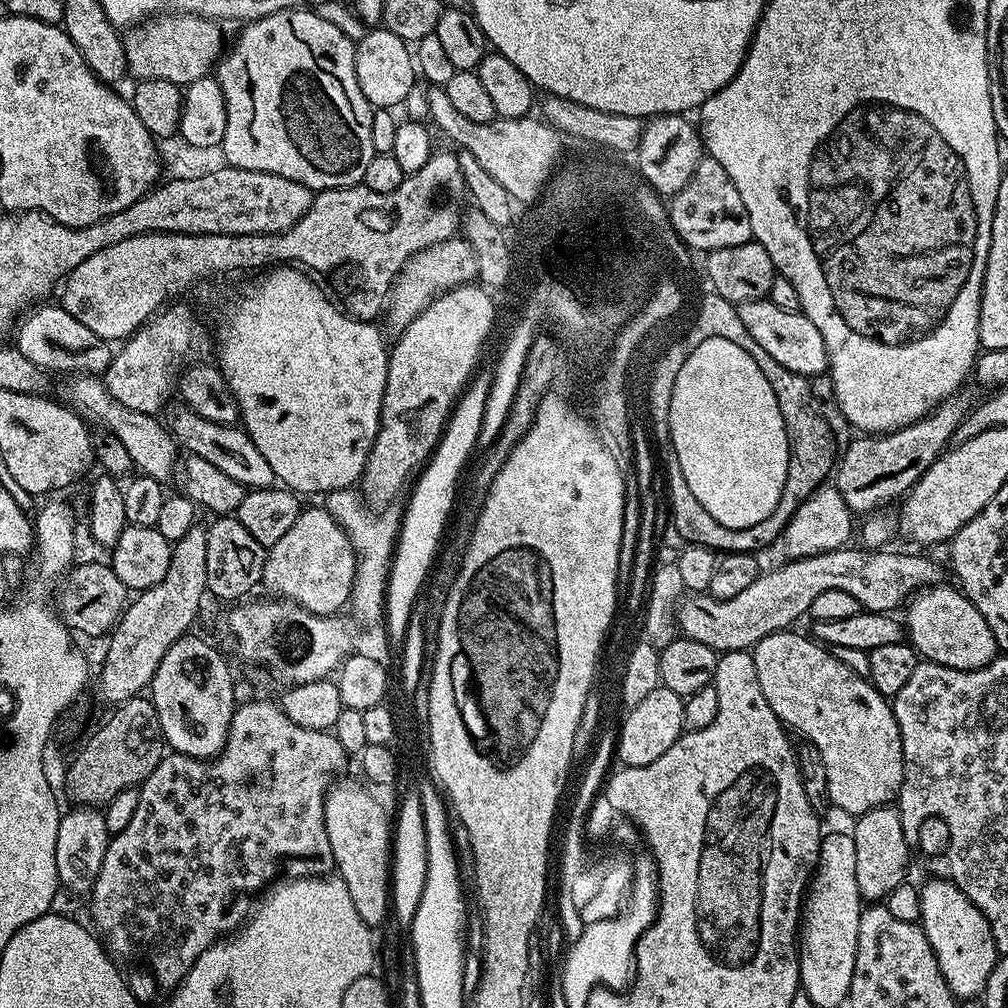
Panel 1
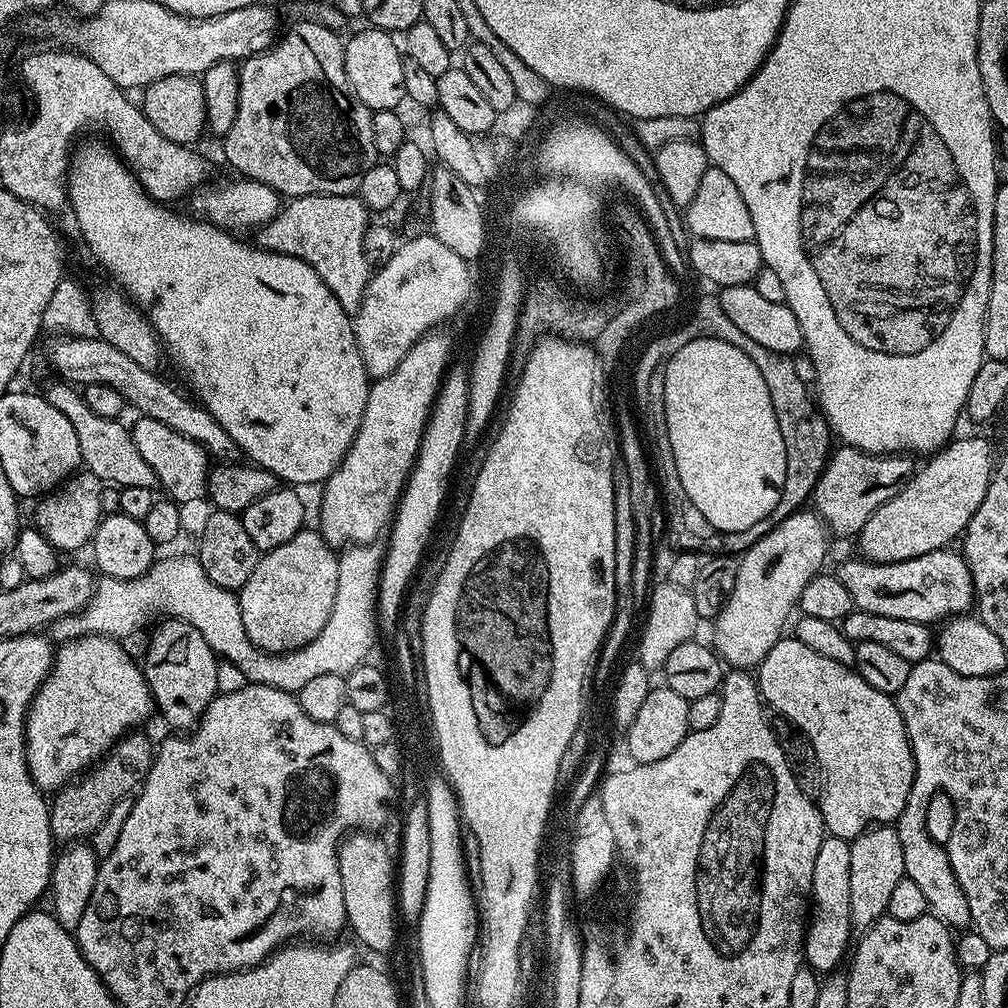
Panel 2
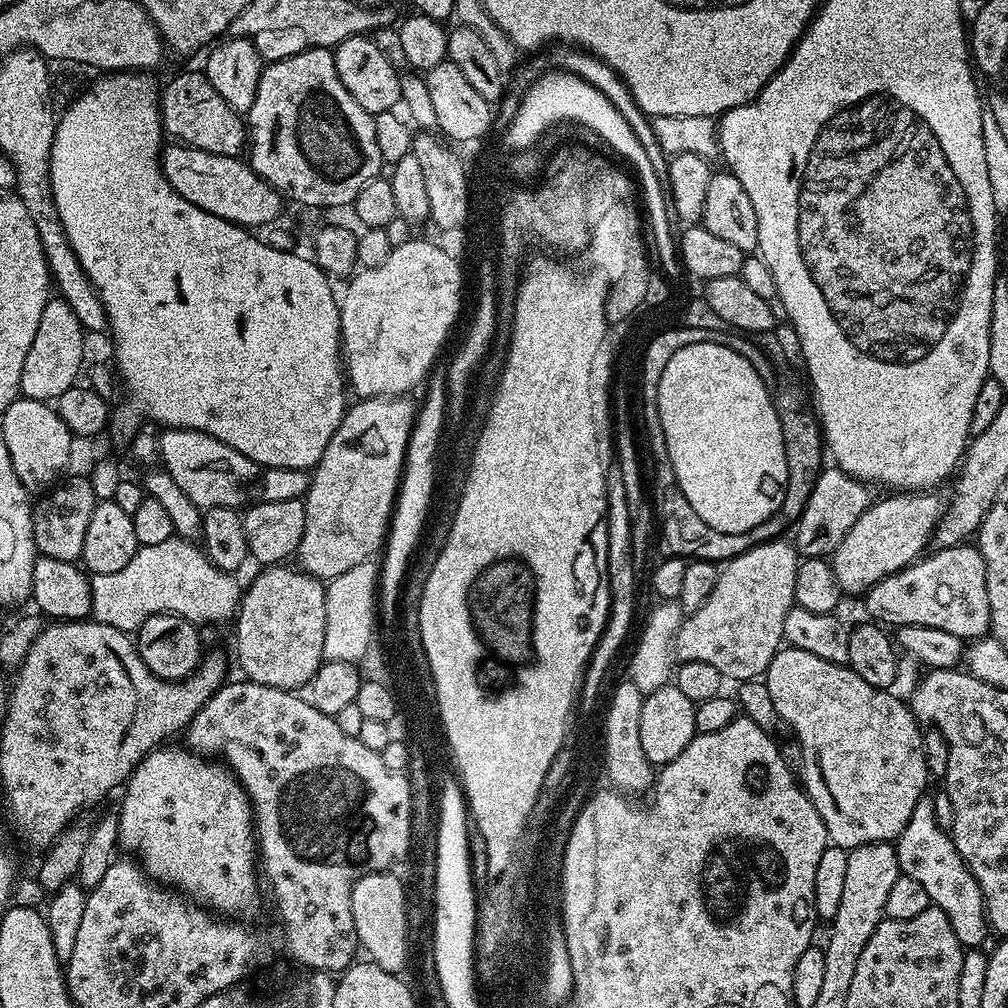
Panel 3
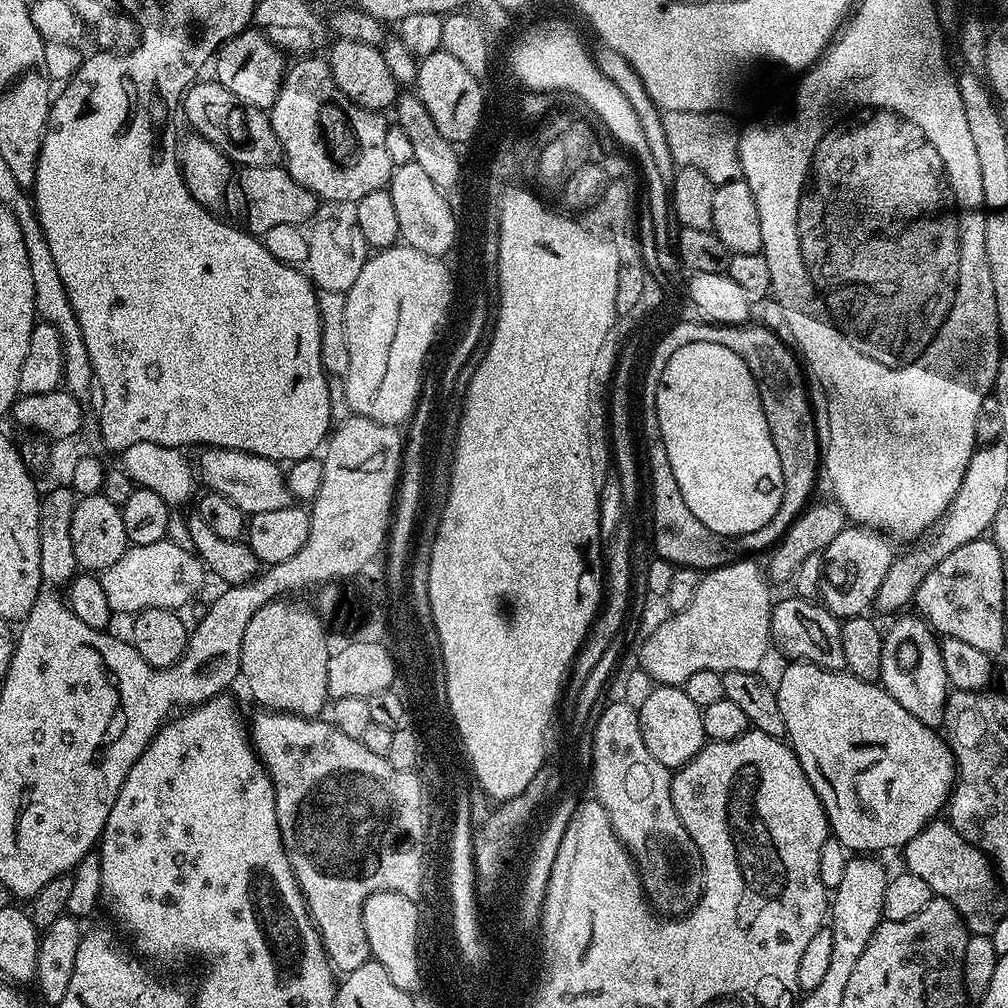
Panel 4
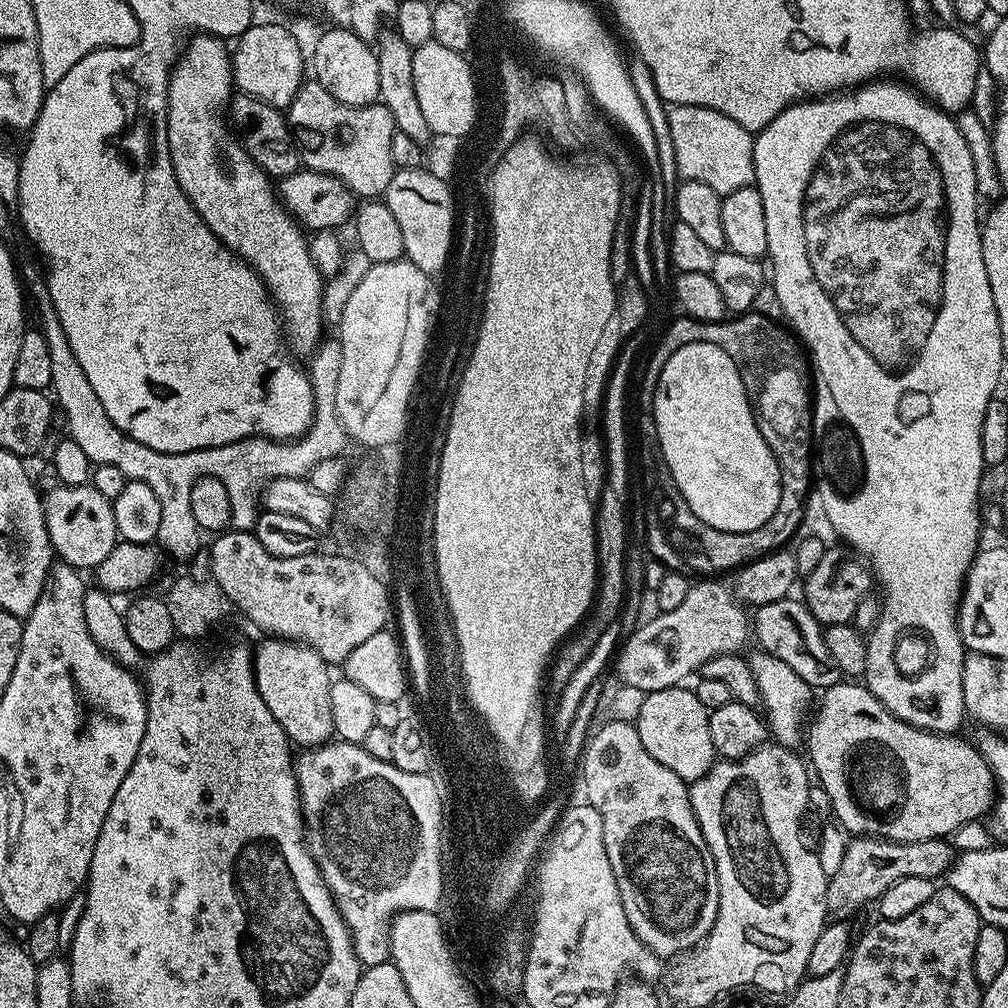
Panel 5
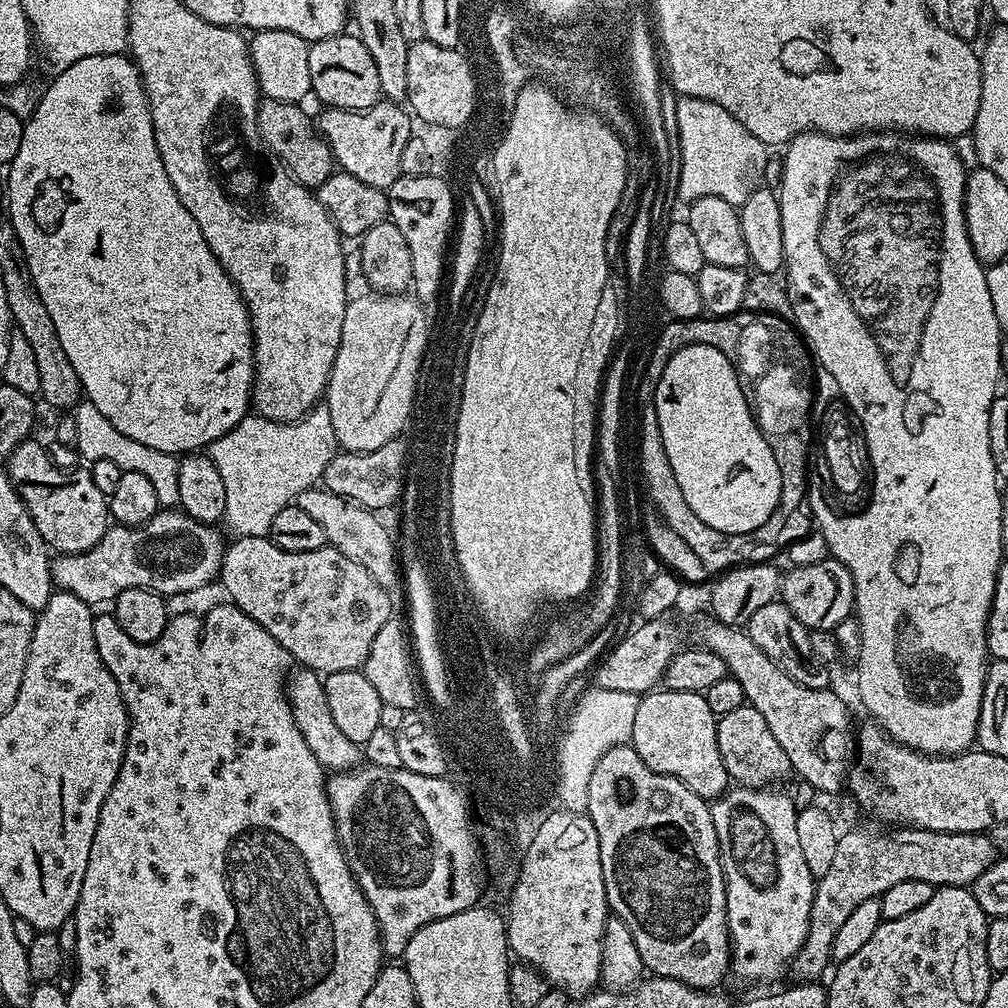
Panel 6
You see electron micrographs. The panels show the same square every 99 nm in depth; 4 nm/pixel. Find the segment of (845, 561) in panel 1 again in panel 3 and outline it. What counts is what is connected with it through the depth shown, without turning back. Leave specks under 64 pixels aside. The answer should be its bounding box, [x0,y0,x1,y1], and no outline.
[863,543,992,642]

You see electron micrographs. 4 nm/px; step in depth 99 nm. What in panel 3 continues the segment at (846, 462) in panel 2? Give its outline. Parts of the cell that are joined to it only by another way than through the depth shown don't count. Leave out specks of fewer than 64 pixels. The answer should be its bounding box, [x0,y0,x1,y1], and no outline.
[794,466,873,558]

